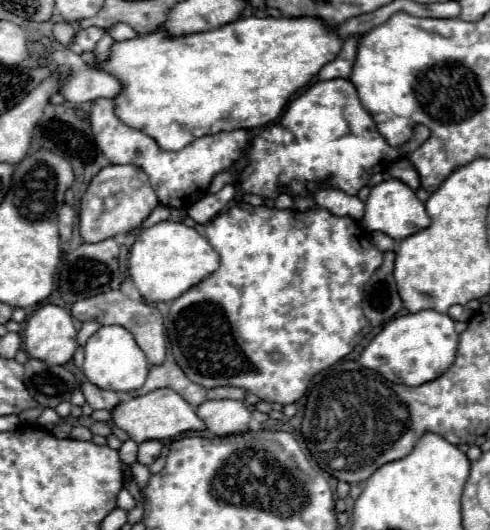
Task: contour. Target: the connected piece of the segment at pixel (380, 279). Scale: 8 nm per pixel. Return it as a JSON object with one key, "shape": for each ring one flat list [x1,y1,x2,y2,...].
{"shape":[[384,253,384,263,374,271,370,281,364,287,362,309,370,325,384,325,402,311,402,301,396,291,394,275,394,253]]}

